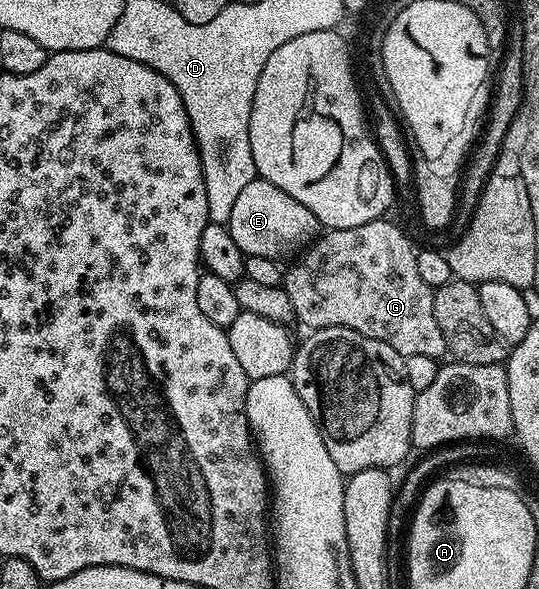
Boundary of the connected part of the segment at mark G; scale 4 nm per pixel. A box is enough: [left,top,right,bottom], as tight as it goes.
[282,220,448,361]

